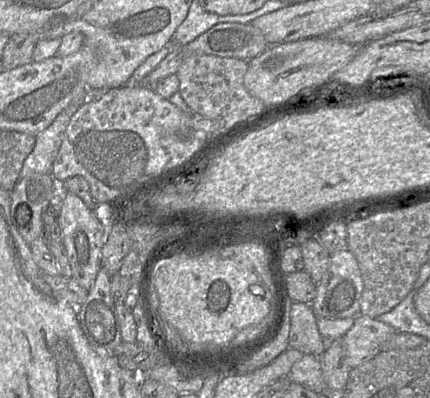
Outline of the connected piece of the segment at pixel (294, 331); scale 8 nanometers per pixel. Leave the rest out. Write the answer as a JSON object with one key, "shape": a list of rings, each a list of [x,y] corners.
{"shape":[[[293,302],[290,310],[289,348],[321,357],[327,341],[321,336],[310,304]]]}

